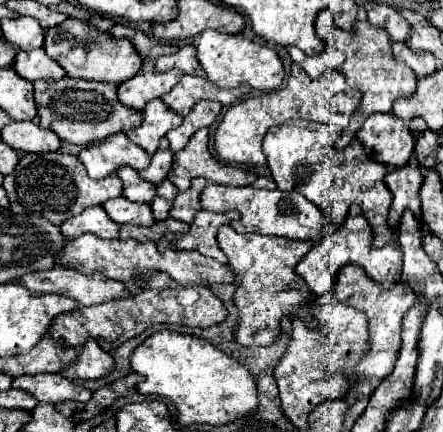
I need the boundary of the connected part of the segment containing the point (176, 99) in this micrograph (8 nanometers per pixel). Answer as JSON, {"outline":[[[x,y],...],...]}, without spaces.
{"outline":[[[183,75],[183,79],[167,93],[161,97],[161,101],[177,111],[181,117],[189,115],[189,111],[193,109],[195,103],[203,101],[203,99],[211,99],[211,101],[219,101],[221,105],[233,105],[239,99],[243,99],[249,93],[249,87],[235,87],[235,89],[221,89],[217,85],[211,85],[211,81],[197,77],[197,75]]]}

